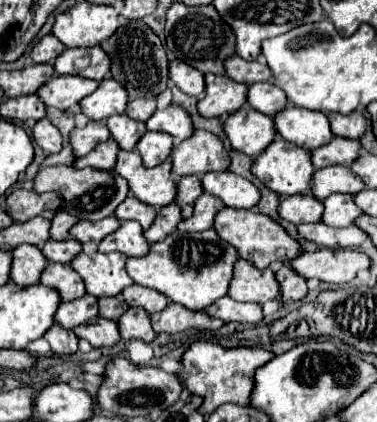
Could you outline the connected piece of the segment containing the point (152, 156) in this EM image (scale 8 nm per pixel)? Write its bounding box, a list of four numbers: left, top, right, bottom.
[136,131,174,167]

